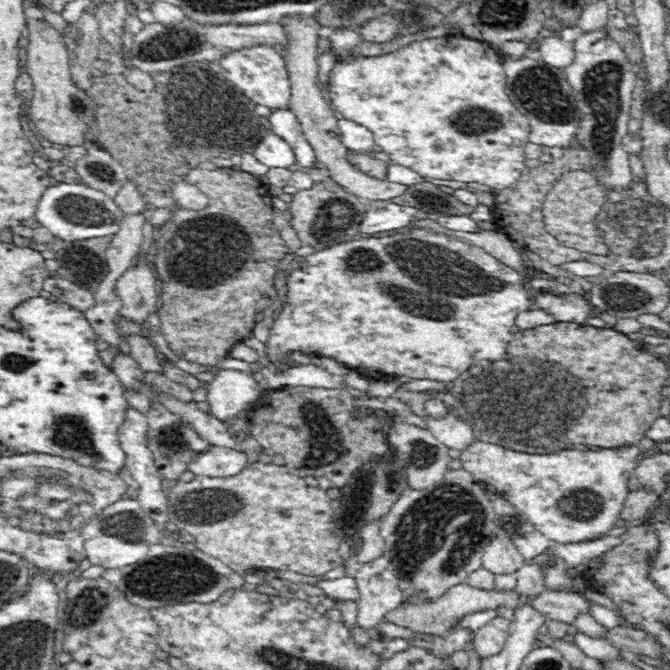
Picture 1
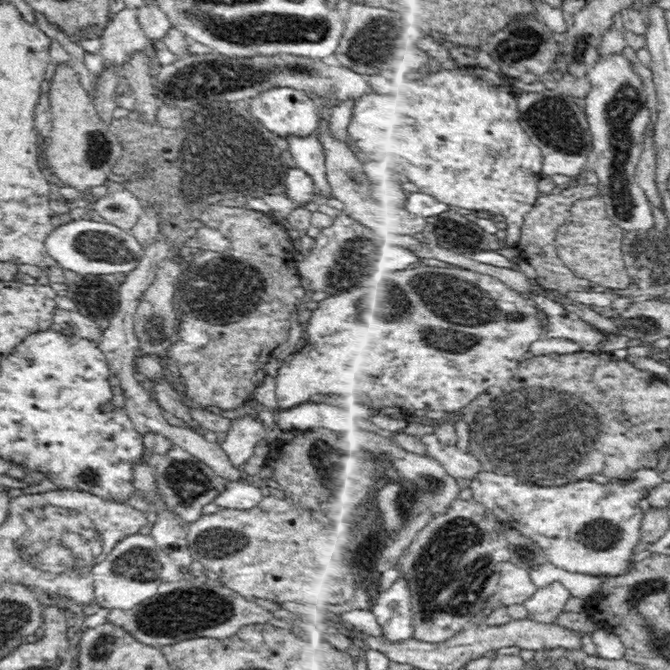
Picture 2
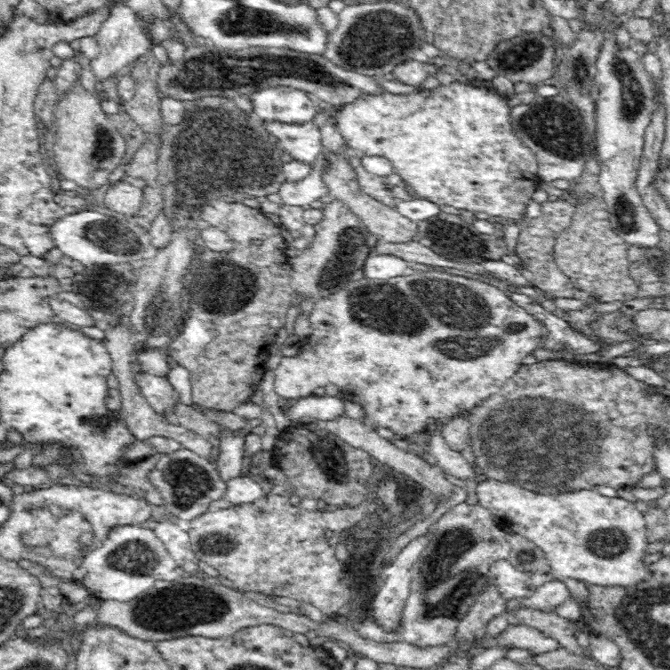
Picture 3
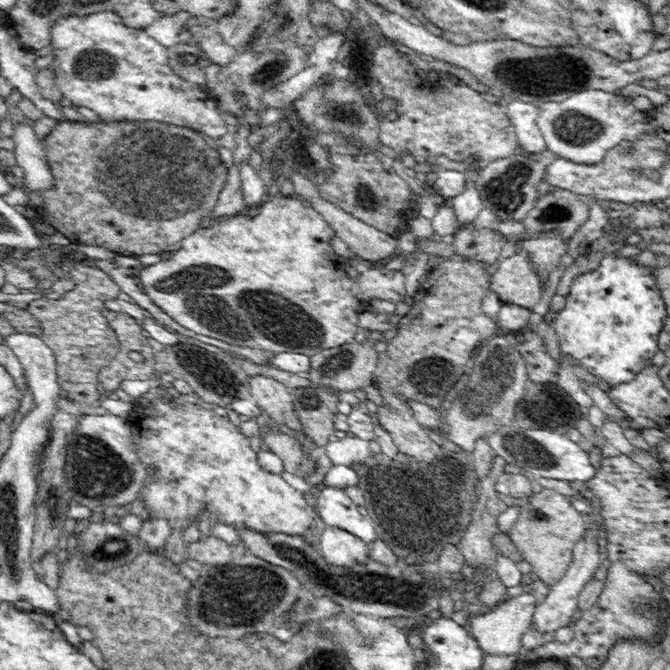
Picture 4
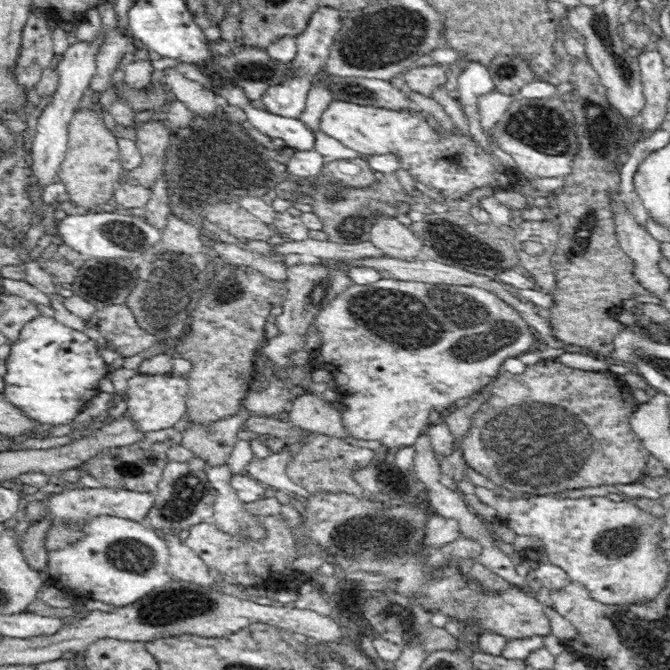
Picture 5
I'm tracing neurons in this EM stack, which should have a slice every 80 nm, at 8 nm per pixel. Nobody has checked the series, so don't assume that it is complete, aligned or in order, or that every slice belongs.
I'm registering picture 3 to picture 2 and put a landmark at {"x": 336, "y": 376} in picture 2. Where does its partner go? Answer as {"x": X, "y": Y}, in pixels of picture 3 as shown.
{"x": 338, "y": 369}

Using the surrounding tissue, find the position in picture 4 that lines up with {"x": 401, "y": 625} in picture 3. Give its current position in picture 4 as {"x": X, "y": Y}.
{"x": 324, "y": 13}

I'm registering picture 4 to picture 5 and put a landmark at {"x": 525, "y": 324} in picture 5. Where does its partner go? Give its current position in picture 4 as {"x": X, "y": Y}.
{"x": 151, "y": 290}

